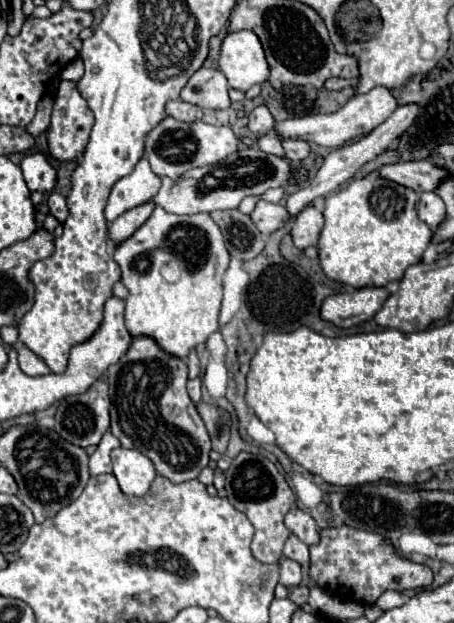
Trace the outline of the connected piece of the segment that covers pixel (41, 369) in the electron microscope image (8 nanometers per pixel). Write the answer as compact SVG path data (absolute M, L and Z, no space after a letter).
M18 346L18 362L22 372L26 372L28 376L42 376L48 374L48 366L26 346Z

